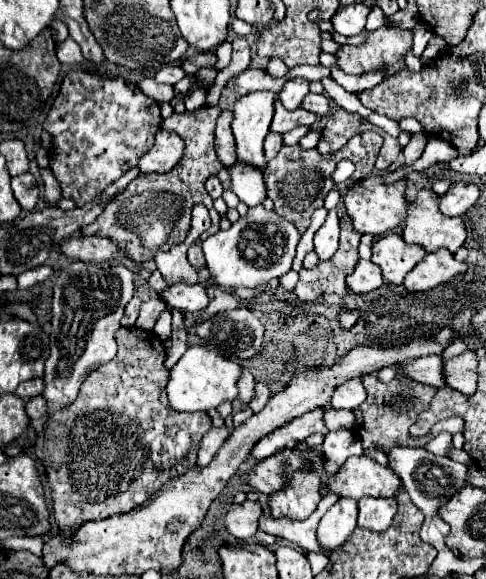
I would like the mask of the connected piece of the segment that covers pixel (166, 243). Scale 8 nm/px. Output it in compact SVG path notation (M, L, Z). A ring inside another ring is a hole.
M202 106L194 112L184 112L184 114L172 114L170 118L166 118L162 122L162 128L176 132L184 142L186 142L186 152L180 160L180 164L176 164L174 170L170 170L168 174L140 174L136 180L132 180L124 192L120 192L114 198L120 200L112 200L116 204L110 204L104 212L104 228L98 228L98 224L90 224L82 228L84 236L106 236L106 238L114 238L116 230L124 230L124 220L122 216L132 212L132 260L152 260L154 254L158 250L170 250L176 244L182 244L186 234L190 232L190 210L194 204L202 202L206 204L206 208L210 210L212 222L218 224L220 222L220 214L214 210L214 200L208 196L204 182L208 180L208 176L218 174L224 166L220 164L216 150L214 150L214 128L216 128L216 120L220 116L220 108L218 106ZM172 228L174 228L174 242L172 242Z

